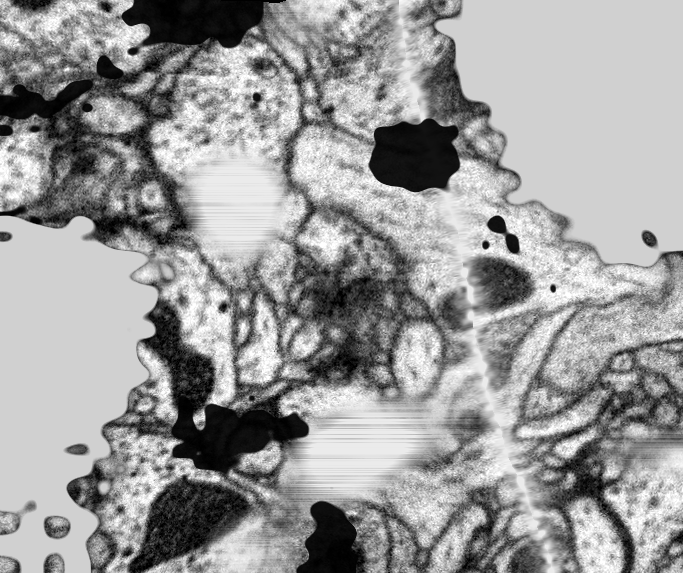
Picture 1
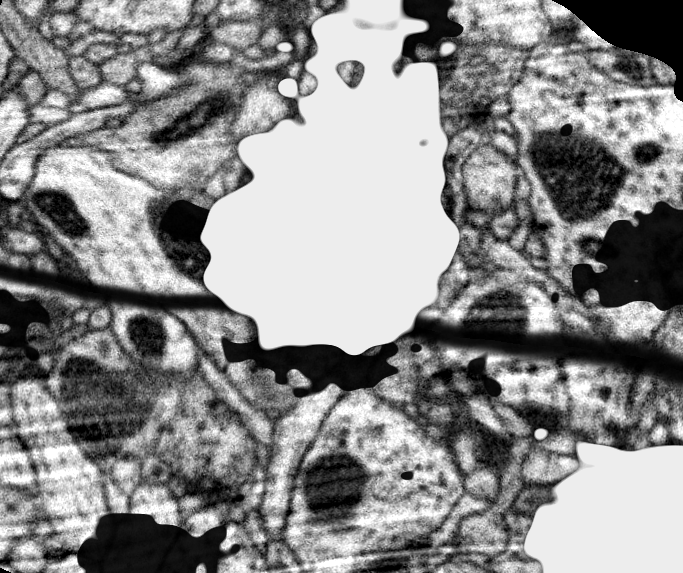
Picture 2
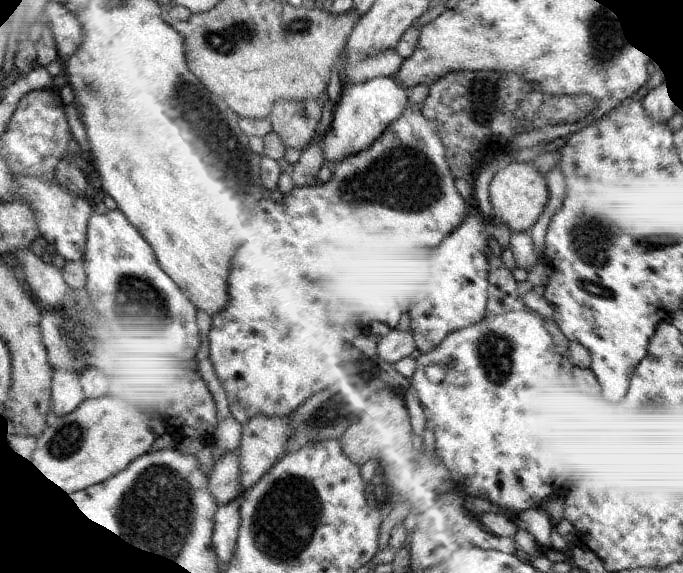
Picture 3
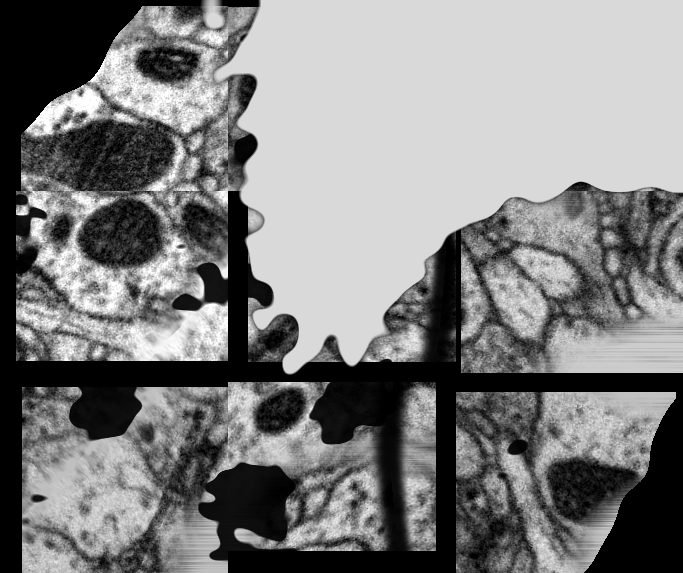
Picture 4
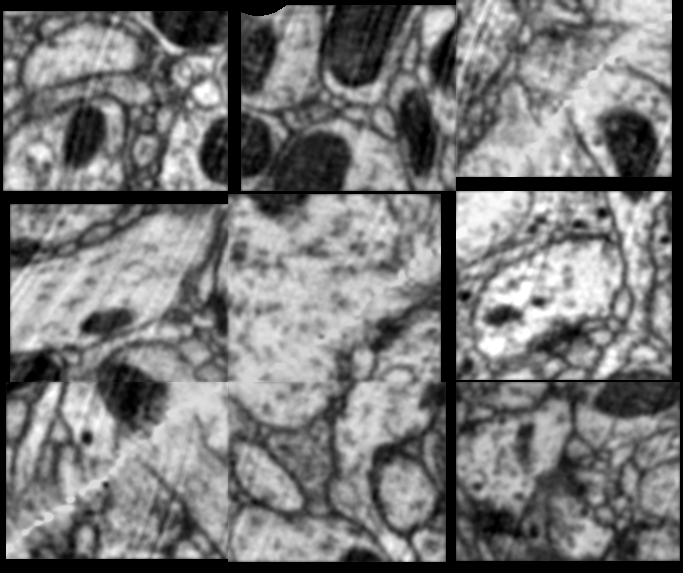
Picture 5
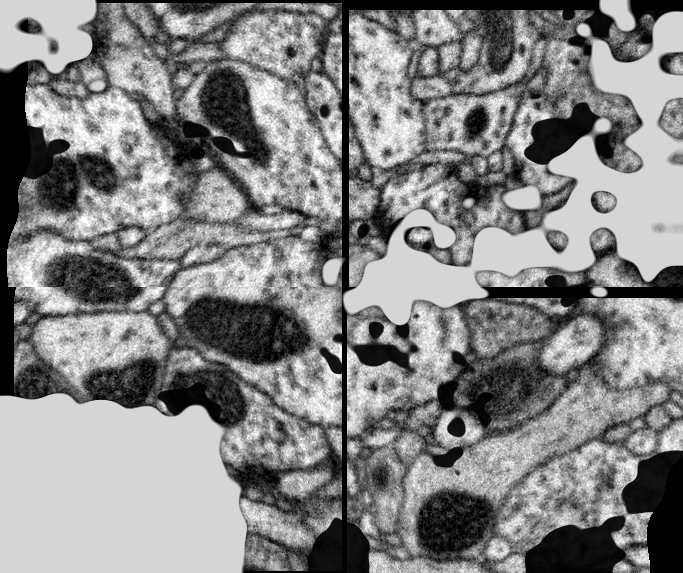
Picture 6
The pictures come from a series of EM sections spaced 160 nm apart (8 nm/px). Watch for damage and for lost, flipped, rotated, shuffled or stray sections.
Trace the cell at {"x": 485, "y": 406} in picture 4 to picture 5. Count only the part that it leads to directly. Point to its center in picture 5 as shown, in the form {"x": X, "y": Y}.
{"x": 304, "y": 453}

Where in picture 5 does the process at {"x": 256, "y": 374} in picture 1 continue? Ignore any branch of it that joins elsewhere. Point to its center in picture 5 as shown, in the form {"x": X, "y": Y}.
{"x": 380, "y": 409}

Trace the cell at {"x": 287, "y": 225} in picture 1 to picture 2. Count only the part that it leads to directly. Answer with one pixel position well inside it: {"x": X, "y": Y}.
{"x": 292, "y": 431}

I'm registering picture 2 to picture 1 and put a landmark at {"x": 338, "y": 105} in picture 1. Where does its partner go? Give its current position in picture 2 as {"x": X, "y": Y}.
{"x": 255, "y": 467}

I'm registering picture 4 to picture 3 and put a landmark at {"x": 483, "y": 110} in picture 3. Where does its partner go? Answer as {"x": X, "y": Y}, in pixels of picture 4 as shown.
{"x": 510, "y": 400}

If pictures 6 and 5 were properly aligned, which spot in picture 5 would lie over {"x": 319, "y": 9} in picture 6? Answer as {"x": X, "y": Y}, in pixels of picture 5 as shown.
{"x": 609, "y": 229}

